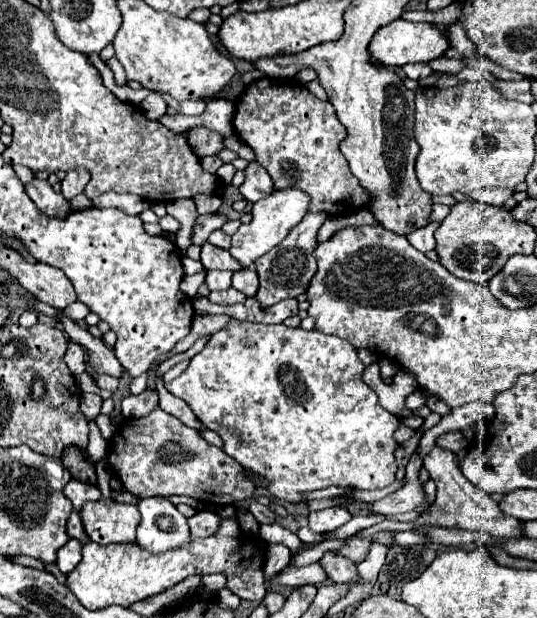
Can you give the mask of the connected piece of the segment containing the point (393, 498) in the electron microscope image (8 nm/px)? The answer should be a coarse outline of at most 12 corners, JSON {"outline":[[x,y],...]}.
{"outline":[[413,453],[405,483],[373,503],[391,517],[423,507],[427,497],[419,481],[421,459]]}

